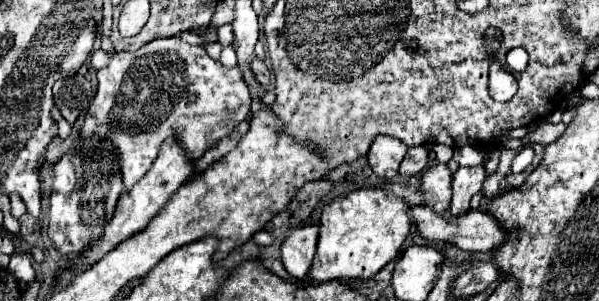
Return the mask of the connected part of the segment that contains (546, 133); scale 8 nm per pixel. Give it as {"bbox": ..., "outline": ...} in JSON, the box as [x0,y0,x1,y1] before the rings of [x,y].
{"bbox":[524,120,568,146],"outline":[[[544,120],[544,122],[538,124],[538,128],[536,128],[532,134],[528,134],[528,136],[524,138],[524,144],[538,142],[538,144],[542,144],[542,146],[548,146],[548,144],[556,142],[556,140],[566,132],[566,128],[568,128],[568,124],[564,124],[564,122],[552,124],[552,122],[546,122],[546,120]]]}

